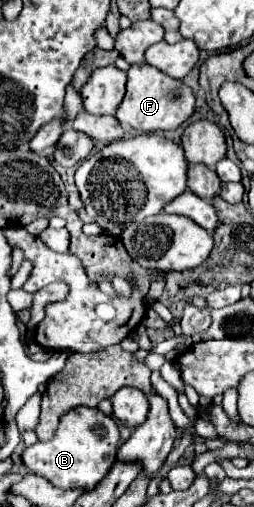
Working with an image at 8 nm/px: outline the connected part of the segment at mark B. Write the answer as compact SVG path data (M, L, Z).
M75 407L73 411L61 417L61 423L53 439L37 441L35 445L27 447L21 459L31 473L49 479L53 485L61 489L73 489L73 487L93 489L115 463L117 445L119 445L119 429L111 415L105 415L103 411L93 407Z

